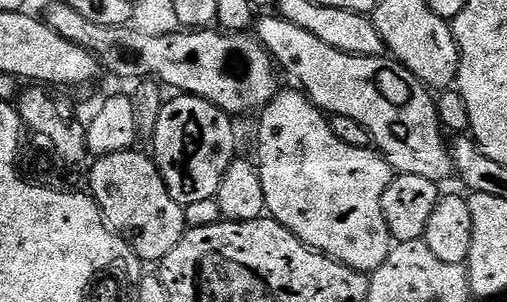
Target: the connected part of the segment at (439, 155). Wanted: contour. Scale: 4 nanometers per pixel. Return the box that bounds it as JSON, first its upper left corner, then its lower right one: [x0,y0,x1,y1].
[254,16,453,180]

